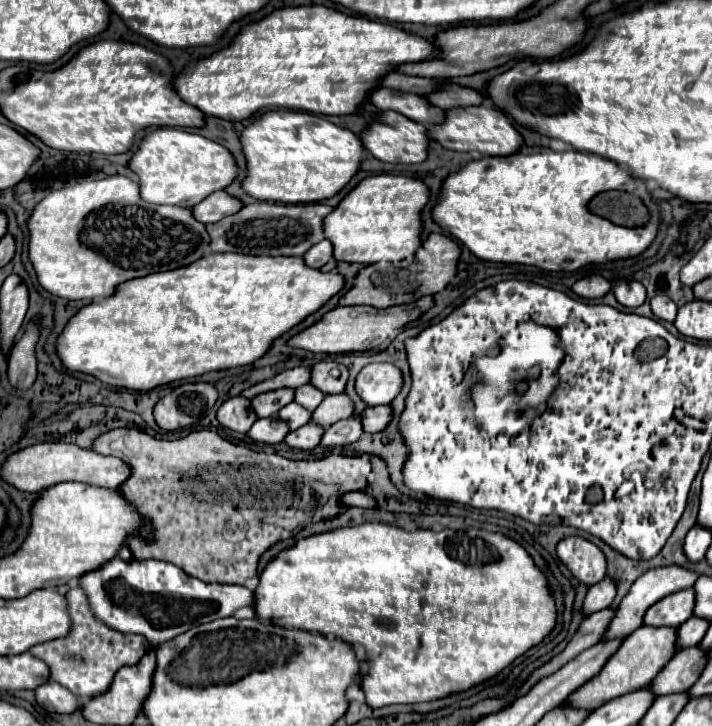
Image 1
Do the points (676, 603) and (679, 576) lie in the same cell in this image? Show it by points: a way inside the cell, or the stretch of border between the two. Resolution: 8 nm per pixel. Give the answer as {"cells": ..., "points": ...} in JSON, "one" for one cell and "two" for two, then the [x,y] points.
{"cells":"two","points":[[644,624],[643,618],[646,611],[654,603],[676,591],[682,591],[682,589],[694,586]]}

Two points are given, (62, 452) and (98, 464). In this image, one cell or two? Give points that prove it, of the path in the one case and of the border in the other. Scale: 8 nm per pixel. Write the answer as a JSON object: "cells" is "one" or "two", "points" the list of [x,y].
{"cells":"one","points":[[79,464]]}

